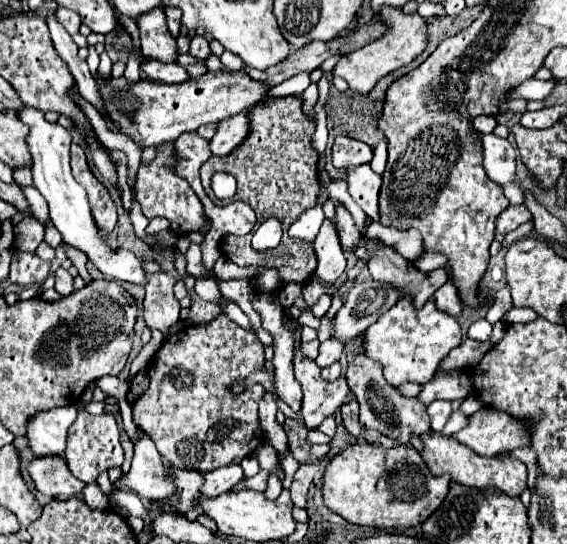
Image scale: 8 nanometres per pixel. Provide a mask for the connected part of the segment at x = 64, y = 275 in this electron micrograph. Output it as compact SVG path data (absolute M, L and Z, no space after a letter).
M58 268L58 270L56 270L56 284L54 284L54 290L56 290L62 298L66 298L66 296L70 296L70 294L74 292L72 284L74 284L74 280L72 280L72 276L68 274L68 270Z

